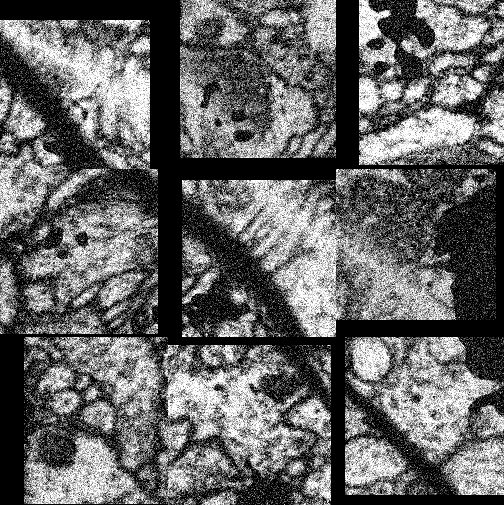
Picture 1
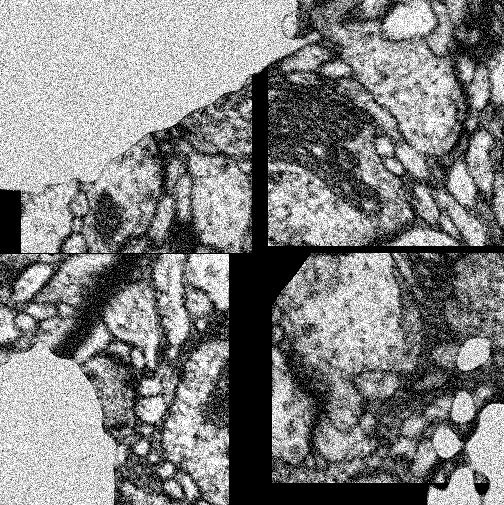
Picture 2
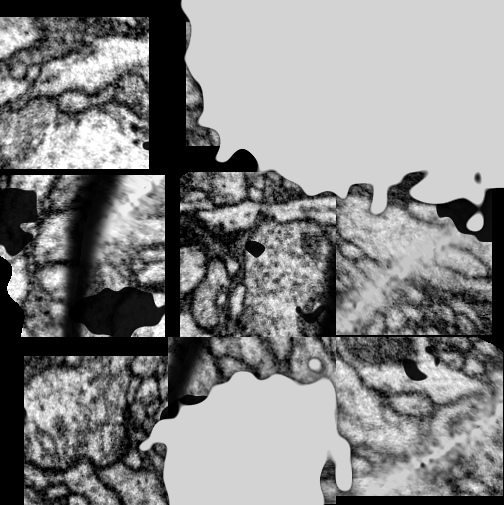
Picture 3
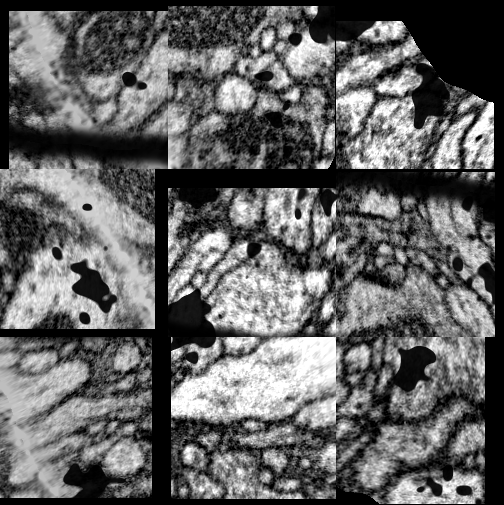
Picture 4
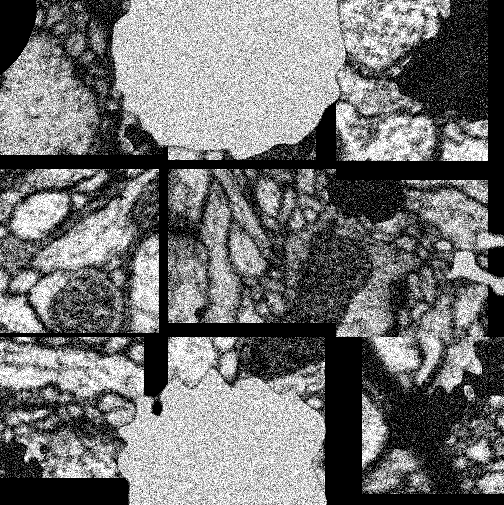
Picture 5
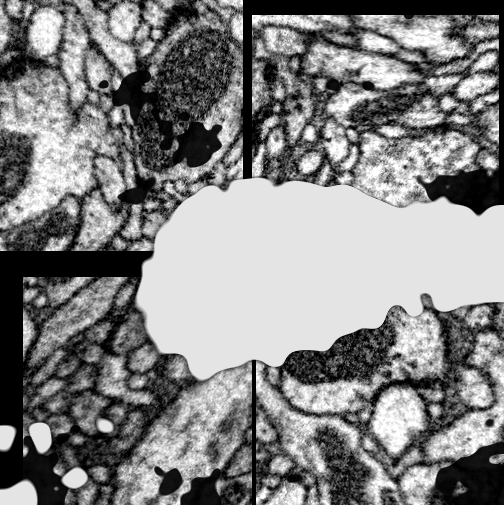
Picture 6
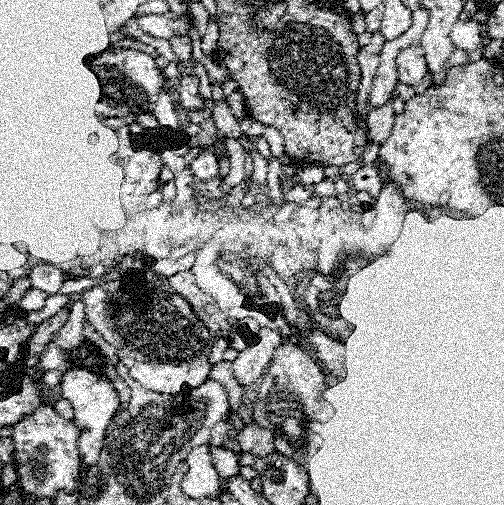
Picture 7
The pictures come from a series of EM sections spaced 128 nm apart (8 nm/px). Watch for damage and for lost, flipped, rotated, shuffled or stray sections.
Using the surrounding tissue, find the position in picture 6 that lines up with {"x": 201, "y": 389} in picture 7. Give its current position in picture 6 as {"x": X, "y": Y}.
{"x": 292, "y": 401}

